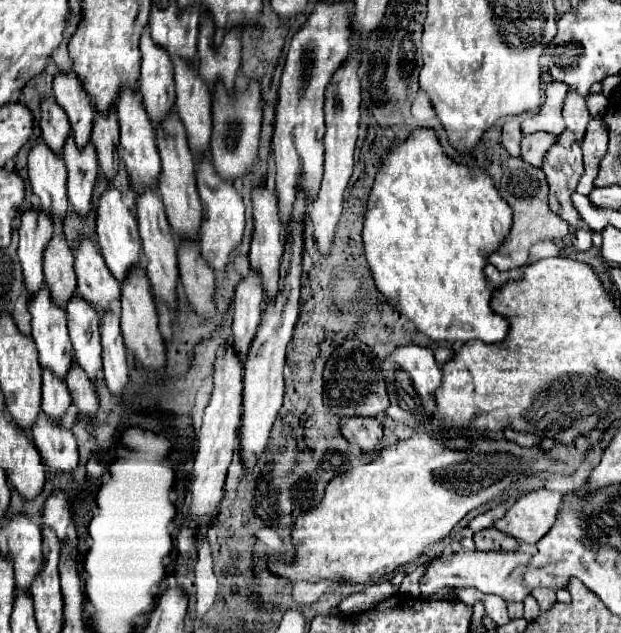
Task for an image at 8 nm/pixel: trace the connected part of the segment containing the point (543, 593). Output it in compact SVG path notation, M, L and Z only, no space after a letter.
M535 588L531 594L535 598L538 598L540 610L542 610L542 612L550 610L550 608L556 604L556 594L554 594L554 590L550 590L550 588Z

